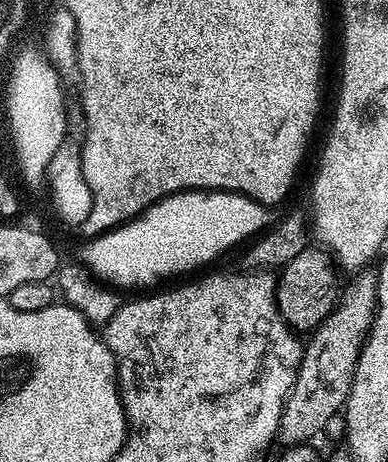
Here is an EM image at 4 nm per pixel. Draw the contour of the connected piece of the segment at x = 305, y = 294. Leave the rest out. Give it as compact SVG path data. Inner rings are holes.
M319 247L303 249L288 265L282 266L275 286L275 302L288 329L307 335L330 315L341 292L340 282L335 282L335 273L337 266L331 254Z

